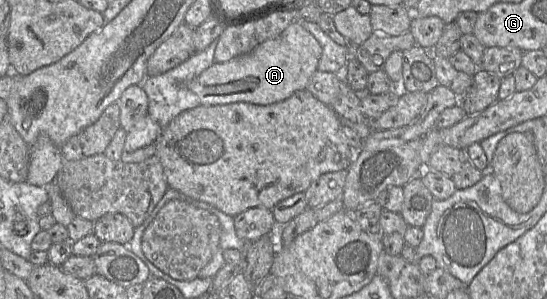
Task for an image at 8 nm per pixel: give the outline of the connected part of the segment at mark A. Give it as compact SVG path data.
M292 22L279 36L267 40L253 51L223 63L214 62L187 83L201 105L215 106L246 102L260 106L279 103L295 92L305 90L318 70L322 47L299 22Z

